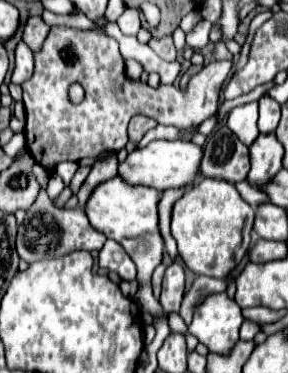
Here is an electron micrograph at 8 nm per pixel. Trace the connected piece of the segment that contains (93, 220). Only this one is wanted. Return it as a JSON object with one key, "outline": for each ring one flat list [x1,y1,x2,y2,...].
{"outline":[[113,177,105,183,99,183,93,191,93,195,87,199,85,213,89,217,89,223,101,231,105,237,119,241,121,247,127,251,127,255,137,265,137,279,139,279,139,291,134,300,142,312,147,312,153,317,167,317,159,300,155,298,151,286,151,273,161,263,163,255,163,237,159,235,157,225,157,203,159,203,159,191,153,191,151,187,139,187,139,185,127,185,123,179]]}

